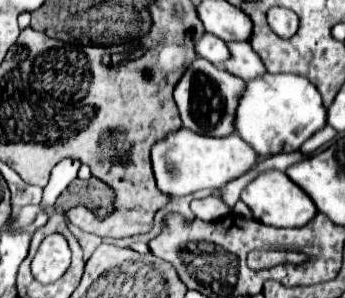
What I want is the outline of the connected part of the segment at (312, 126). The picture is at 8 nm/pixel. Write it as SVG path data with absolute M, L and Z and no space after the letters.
M266 73L246 83L242 103L238 105L238 135L250 143L260 157L292 153L302 147L314 133L326 127L328 109L322 97L306 77Z

